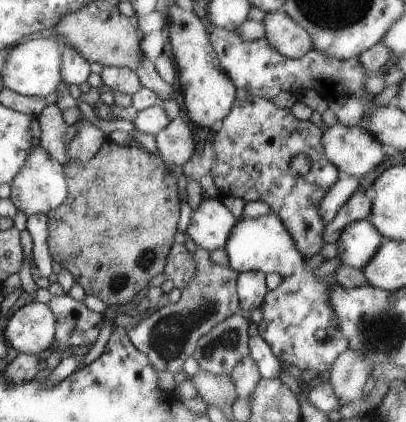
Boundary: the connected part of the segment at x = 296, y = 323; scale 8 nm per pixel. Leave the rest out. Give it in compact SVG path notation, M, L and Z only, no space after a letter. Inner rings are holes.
M268 211L264 216L257 218L242 217L241 221L233 227L229 241L224 246L228 256L229 266L243 272L280 273L282 282L274 290L267 291L262 310L262 319L258 324L258 336L260 336L281 361L292 363L305 374L315 375L327 369L332 369L333 363L344 354L349 347L348 339L341 331L341 325L337 323L337 313L333 305L329 303L329 295L333 293L333 287L338 284L333 272L324 281L316 281L313 272L304 267L304 255L296 247L293 236L288 231L286 223L274 212Z

